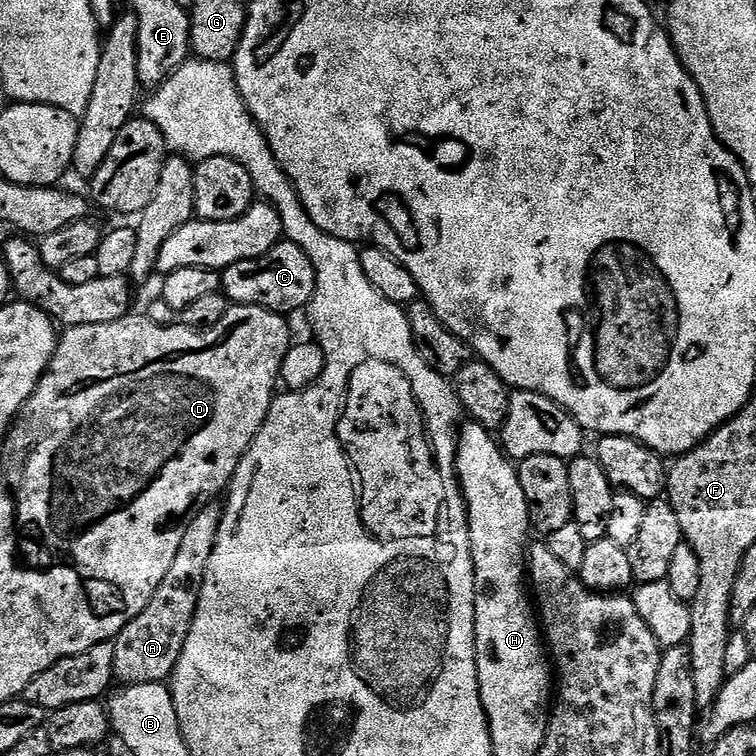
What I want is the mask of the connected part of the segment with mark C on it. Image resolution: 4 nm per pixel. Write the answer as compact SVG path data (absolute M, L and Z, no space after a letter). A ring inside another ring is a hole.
M281 239L266 254L258 258L246 258L242 262L234 262L234 266L223 269L220 287L232 304L246 306L262 306L271 312L289 314L299 308L307 309L312 303L314 286L316 285L316 271L312 260L306 258L302 246Z

